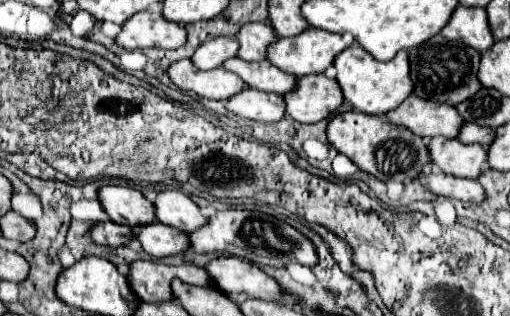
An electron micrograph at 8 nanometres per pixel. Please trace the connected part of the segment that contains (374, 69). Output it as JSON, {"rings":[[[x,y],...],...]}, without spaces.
{"rings":[[[354,42],[344,52],[340,52],[340,56],[336,56],[334,66],[338,68],[336,80],[342,88],[344,100],[364,114],[378,116],[378,114],[386,114],[386,112],[398,108],[414,88],[412,78],[410,78],[410,66],[408,66],[408,52],[406,50],[400,50],[388,62],[378,62],[360,44]]]}

